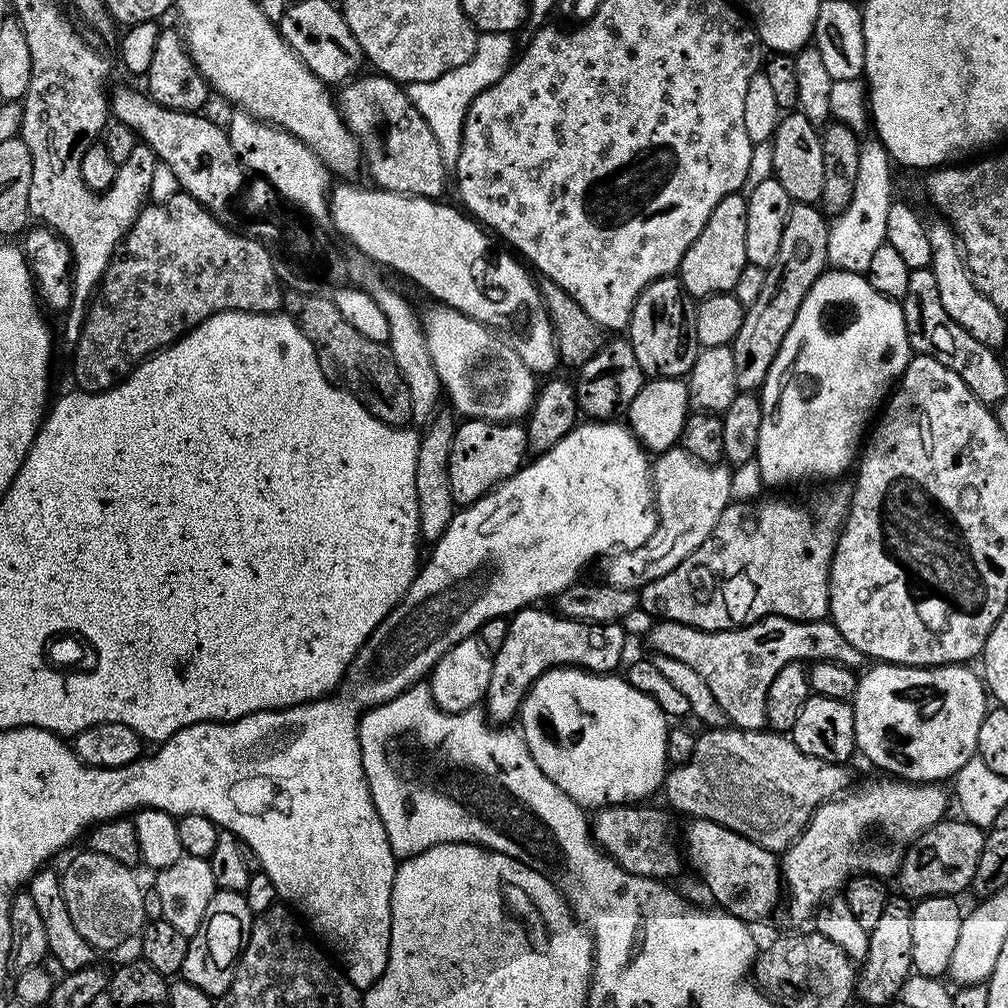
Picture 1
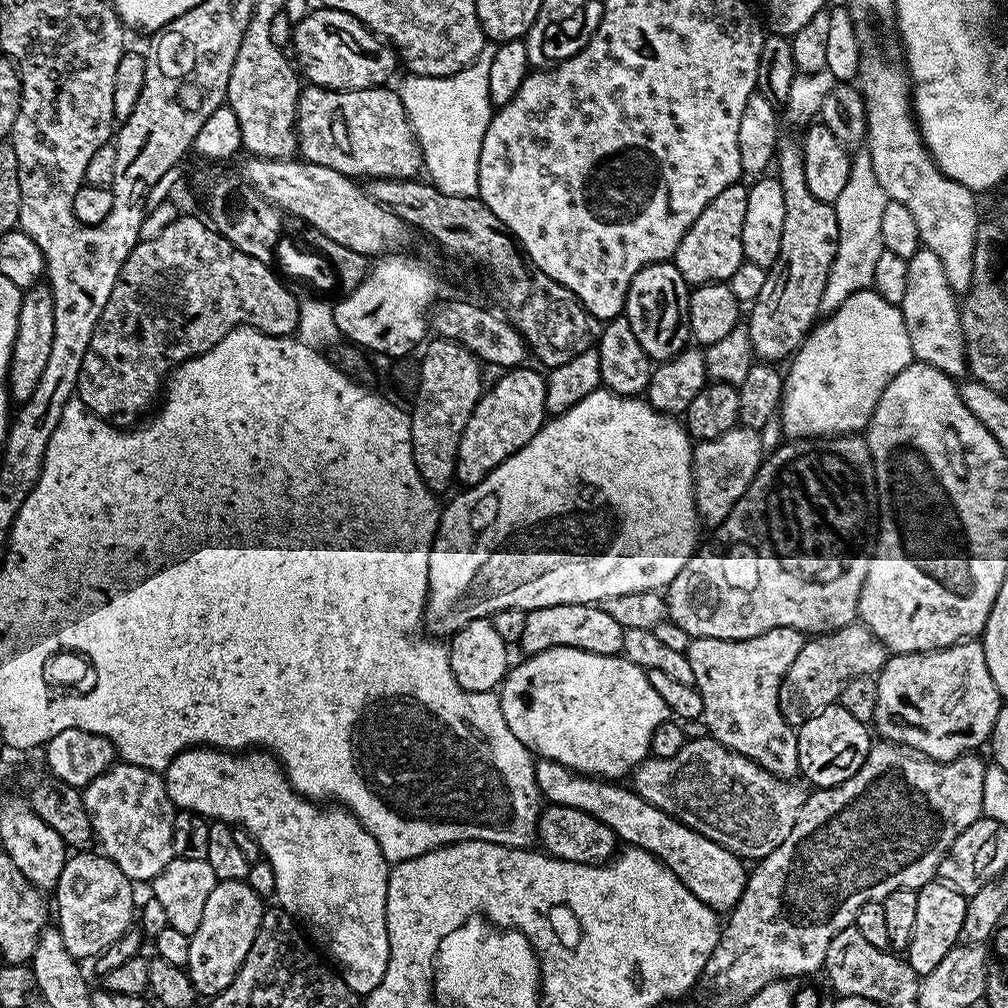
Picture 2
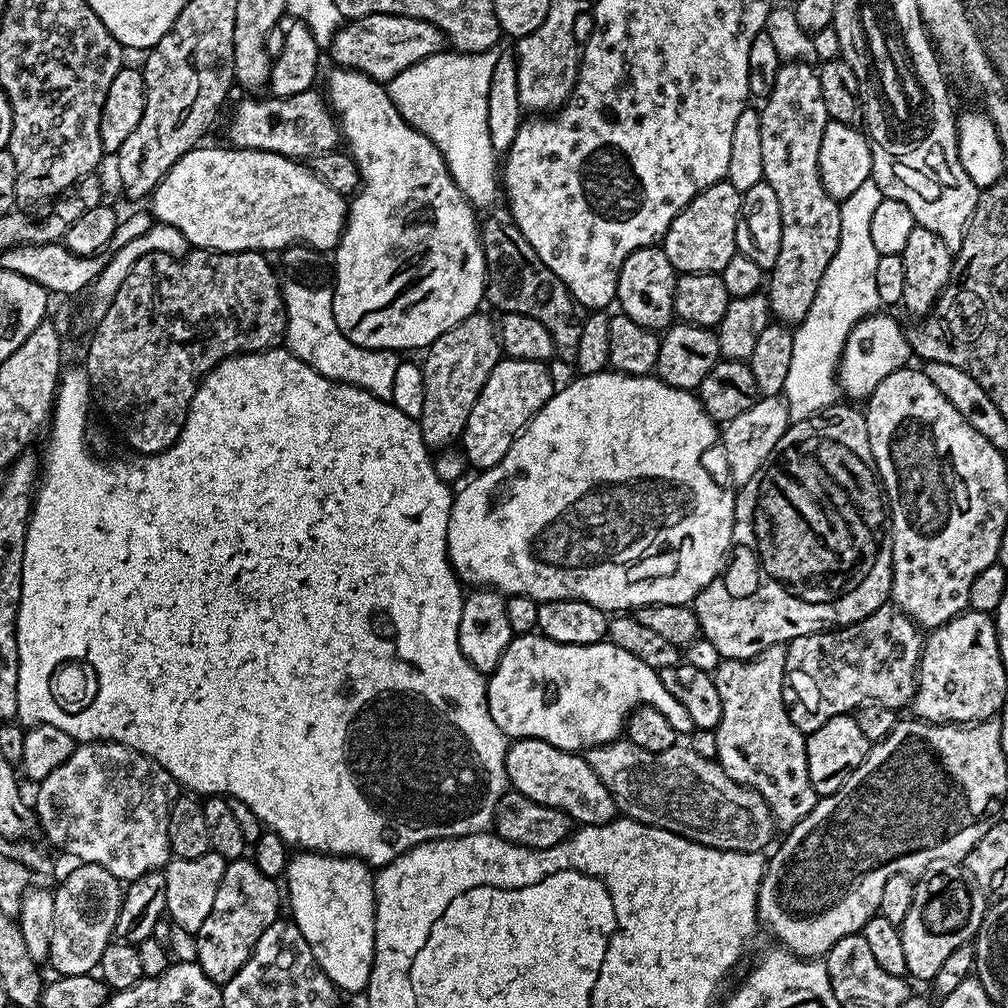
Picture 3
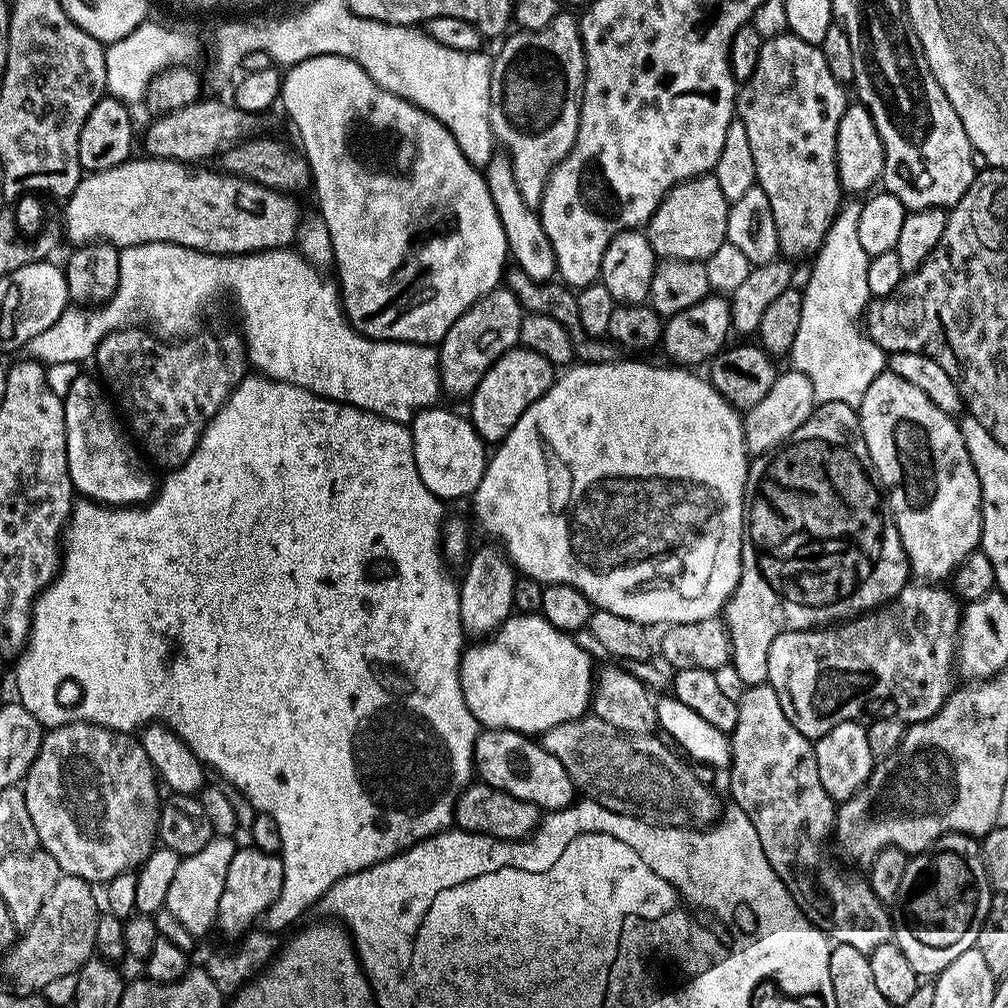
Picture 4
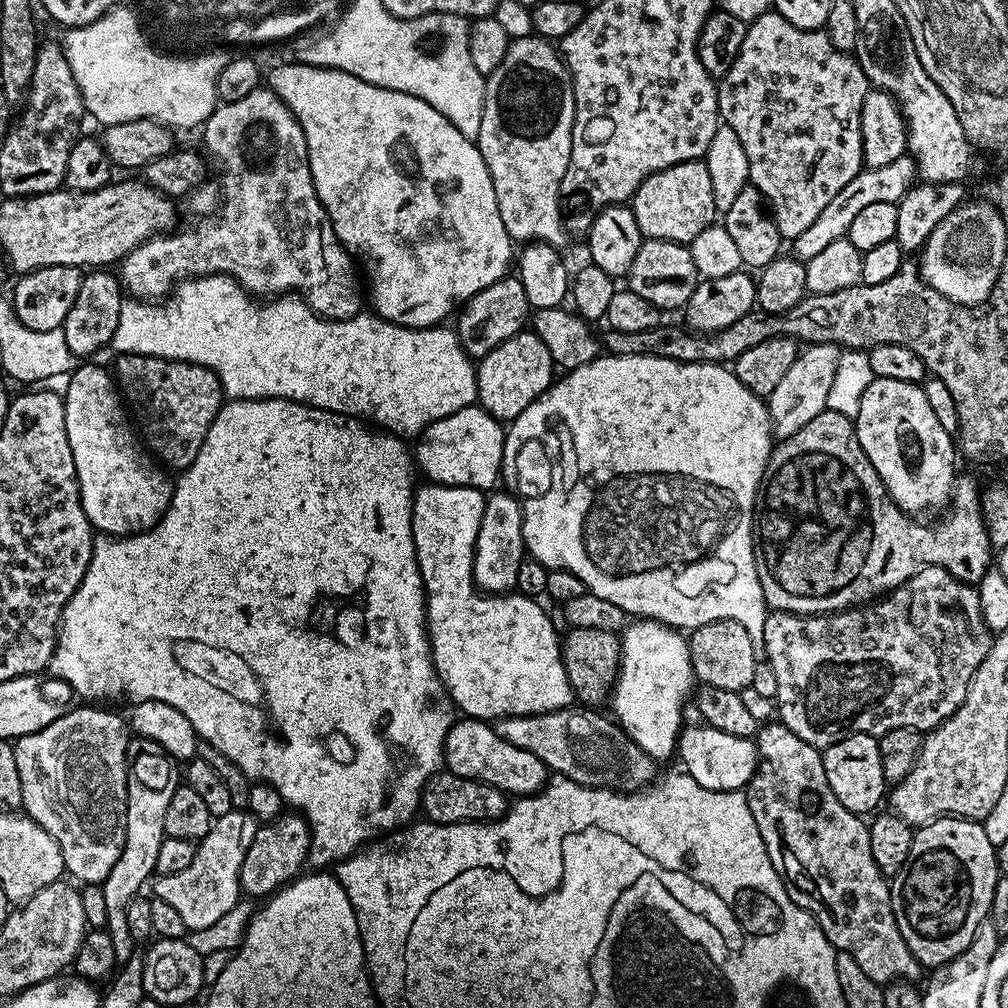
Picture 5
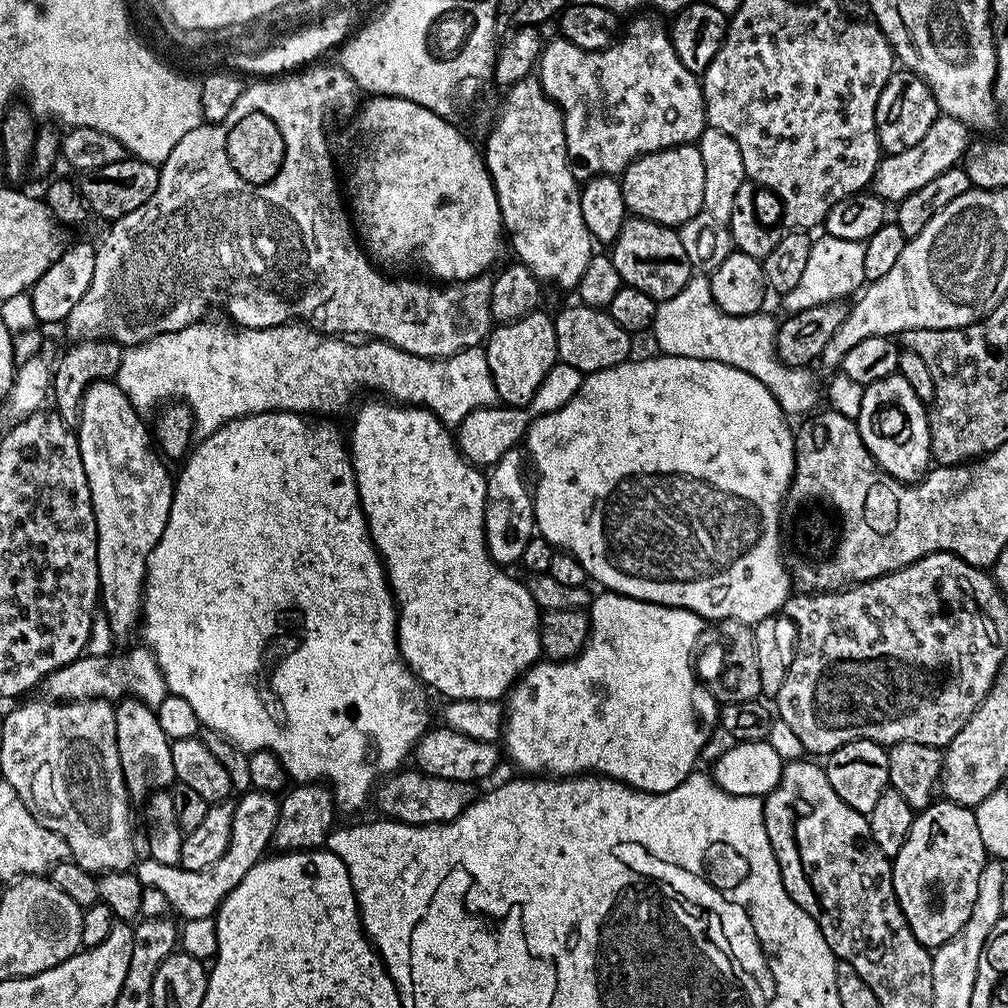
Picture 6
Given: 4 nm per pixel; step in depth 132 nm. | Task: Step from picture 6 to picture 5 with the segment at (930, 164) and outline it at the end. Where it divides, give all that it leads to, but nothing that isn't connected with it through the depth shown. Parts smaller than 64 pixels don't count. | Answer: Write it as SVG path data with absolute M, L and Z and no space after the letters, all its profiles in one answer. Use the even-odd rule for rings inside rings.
M908 154L898 157L897 160L886 166L864 168L854 178L850 178L850 182L846 182L846 186L842 186L842 190L838 190L838 194L834 194L833 200L822 209L822 214L818 214L818 218L814 218L813 224L807 230L802 230L802 234L798 234L791 241L791 255L795 256L797 260L807 262L816 254L821 253L830 243L845 239L850 230L850 222L854 222L855 216L865 206L871 206L877 202L899 204L917 176L916 161Z

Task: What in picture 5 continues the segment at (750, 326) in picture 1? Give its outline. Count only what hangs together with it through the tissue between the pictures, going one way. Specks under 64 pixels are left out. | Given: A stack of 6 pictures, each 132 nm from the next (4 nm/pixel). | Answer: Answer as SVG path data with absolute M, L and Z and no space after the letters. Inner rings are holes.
M778 11L751 21L738 58L716 85L718 110L723 123L738 134L748 159L748 179L760 191L781 237L795 238L807 230L814 218L864 168L860 115L870 85L855 55L838 50L827 32L799 28Z

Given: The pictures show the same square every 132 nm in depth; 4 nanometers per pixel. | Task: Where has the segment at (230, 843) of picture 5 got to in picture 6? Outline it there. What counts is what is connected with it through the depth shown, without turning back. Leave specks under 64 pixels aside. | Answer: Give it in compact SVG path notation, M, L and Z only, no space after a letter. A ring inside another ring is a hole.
M249 790L237 800L240 801L235 801L234 804L230 846L226 846L226 854L222 854L222 858L218 858L214 866L206 866L206 870L186 870L179 864L167 865L151 858L141 859L135 865L137 878L146 888L160 891L165 896L169 909L173 913L177 912L177 917L184 920L215 917L230 890L234 890L234 886L238 886L238 882L242 882L242 878L246 878L246 874L250 874L250 870L269 851L280 813L279 799L271 792Z

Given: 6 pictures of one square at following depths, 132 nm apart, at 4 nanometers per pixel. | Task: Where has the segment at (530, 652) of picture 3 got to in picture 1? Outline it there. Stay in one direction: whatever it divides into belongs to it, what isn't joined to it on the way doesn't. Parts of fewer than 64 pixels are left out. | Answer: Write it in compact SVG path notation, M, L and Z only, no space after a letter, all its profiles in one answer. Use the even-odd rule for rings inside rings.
M551 668L542 673L524 695L518 724L521 724L519 727L534 762L538 762L538 770L585 810L647 801L644 800L647 796L661 791L670 768L666 754L669 717L654 698L642 694L642 690L634 690L620 674L586 672L583 668Z

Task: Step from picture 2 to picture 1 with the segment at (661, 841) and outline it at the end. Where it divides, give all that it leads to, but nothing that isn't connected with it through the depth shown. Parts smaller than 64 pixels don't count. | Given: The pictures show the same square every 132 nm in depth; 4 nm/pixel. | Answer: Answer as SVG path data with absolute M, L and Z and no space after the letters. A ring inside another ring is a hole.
M693 819L689 824L692 825L684 832L683 844L687 863L689 860L696 867L709 894L720 903L717 905L745 922L770 915L782 900L782 864L777 853L758 846L758 842L750 842L750 838L718 822Z

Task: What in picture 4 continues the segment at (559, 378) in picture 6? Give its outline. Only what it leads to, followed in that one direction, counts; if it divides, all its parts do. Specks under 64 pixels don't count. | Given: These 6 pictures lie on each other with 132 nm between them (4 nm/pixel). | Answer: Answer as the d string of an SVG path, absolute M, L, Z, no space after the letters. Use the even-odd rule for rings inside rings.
M423 408L410 421L414 460L426 488L436 497L451 502L454 498L465 499L475 492L485 473L488 450L467 417L439 408Z

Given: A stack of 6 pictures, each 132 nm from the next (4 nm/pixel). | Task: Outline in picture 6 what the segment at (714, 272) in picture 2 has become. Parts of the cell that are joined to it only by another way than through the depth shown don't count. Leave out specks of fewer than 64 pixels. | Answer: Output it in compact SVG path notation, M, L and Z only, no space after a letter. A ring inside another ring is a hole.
M695 143L679 144L673 148L659 148L656 152L639 156L630 167L624 169L619 182L622 186L625 209L633 217L642 220L679 226L685 224L690 218L694 218L694 214L698 214L704 207L702 189L706 183L706 170L702 166L700 149Z

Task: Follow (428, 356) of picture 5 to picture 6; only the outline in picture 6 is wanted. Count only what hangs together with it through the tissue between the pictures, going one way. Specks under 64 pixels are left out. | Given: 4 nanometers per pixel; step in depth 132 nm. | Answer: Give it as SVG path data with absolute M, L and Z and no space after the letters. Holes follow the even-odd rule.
M197 322L186 326L177 332L163 332L157 336L152 336L149 340L145 340L142 344L129 347L125 351L122 362L118 366L114 382L121 390L126 393L134 394L134 403L137 409L152 408L159 400L163 402L183 402L187 404L192 411L192 419L194 428L201 437L214 434L223 426L229 424L231 420L237 420L243 416L250 414L258 414L259 412L298 412L301 414L313 414L312 412L336 412L339 408L344 408L352 400L355 392L360 392L363 388L373 388L373 393L383 394L389 401L403 402L408 406L419 406L426 408L434 413L439 420L446 426L460 425L464 418L472 411L479 408L490 408L497 403L498 397L494 388L494 378L490 374L490 366L486 362L486 354L483 347L463 348L458 354L448 357L447 360L431 360L430 358L422 358L418 354L410 354L406 350L398 350L398 346L389 344L387 340L365 339L363 342L353 342L348 338L341 338L331 334L321 334L314 328L309 328L303 322L293 322L290 324L279 324L273 328L242 328L233 327L231 323L225 324L208 324L209 322Z

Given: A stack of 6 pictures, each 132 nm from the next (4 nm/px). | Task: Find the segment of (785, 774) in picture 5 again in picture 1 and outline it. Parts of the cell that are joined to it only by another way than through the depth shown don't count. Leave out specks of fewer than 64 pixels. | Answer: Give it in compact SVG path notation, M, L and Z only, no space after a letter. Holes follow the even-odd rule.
M764 616L753 624L745 624L739 628L727 628L721 632L703 632L701 628L686 626L682 622L660 620L653 623L652 629L649 630L646 637L646 643L653 648L656 656L678 658L678 662L686 662L686 666L693 668L706 681L706 686L710 686L718 706L722 706L725 719L731 725L746 730L760 730L767 725L766 690L770 690L770 682L774 682L774 678L777 676L778 670L782 670L782 666L797 662L837 660L838 663L845 664L847 668L860 670L866 664L862 650L854 650L854 646L850 646L850 642L846 642L842 630L838 630L838 626L834 626L831 619L828 618L791 620L785 616Z

